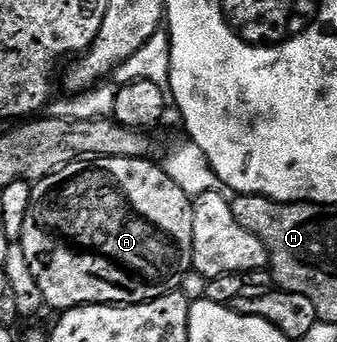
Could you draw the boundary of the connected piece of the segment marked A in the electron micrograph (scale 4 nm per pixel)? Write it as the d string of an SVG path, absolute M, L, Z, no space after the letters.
M92 157L87 161L77 161L47 175L45 179L38 179L32 183L32 196L26 213L26 221L22 225L22 237L19 243L26 257L26 264L34 275L34 280L42 291L45 304L53 307L56 313L63 313L75 307L87 307L89 303L149 303L175 291L181 286L181 279L192 266L192 238L194 237L193 200L189 198L165 173L159 162L151 163L148 157L127 159L126 157Z

